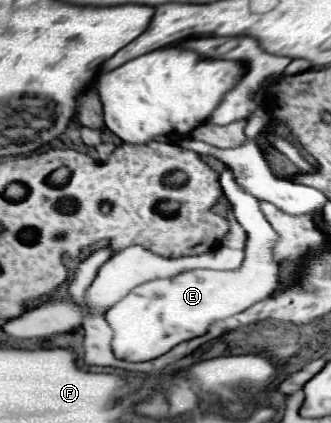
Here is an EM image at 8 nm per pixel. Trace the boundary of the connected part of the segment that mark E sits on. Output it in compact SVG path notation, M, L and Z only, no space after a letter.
M238 187L236 193L232 195L232 207L234 207L234 217L236 221L244 227L248 239L246 239L246 259L242 263L240 269L236 271L186 271L180 273L172 279L160 279L160 281L152 281L146 283L138 289L134 289L134 293L130 293L126 299L122 299L120 303L116 303L110 311L108 311L108 323L114 329L114 355L118 359L124 361L134 361L134 363L142 363L142 361L152 361L162 357L164 353L172 351L176 345L190 341L194 337L204 335L212 323L216 323L218 319L226 319L232 317L248 307L252 307L258 301L264 301L268 297L272 297L272 293L280 293L280 289L284 289L286 285L286 263L274 257L274 247L278 243L278 233L272 229L272 225L266 221L264 213L260 211L260 199L254 197L252 193L248 193L246 189Z

